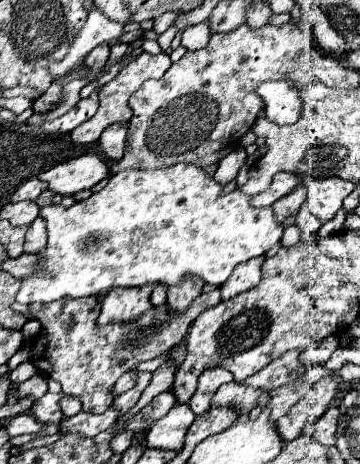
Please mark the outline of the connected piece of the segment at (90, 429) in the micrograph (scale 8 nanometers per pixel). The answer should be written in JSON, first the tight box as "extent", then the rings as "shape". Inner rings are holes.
{"extent":[60,406,120,436],"shape":[[[110,406],[104,414],[90,414],[90,412],[78,412],[76,416],[68,418],[66,422],[60,422],[60,430],[66,432],[78,432],[80,436],[96,436],[104,430],[110,430],[116,420],[118,420],[120,412]]]}

